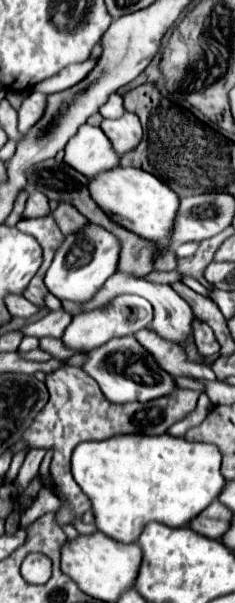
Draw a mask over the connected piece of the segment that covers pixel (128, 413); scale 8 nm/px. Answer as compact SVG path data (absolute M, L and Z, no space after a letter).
M62 366L46 376L46 388L50 394L48 404L42 408L40 416L32 422L32 426L24 432L24 440L30 448L46 448L52 450L52 464L50 474L64 494L66 502L62 504L60 512L56 512L58 524L70 524L74 516L82 516L90 510L90 500L74 482L70 472L70 454L72 450L86 440L106 440L118 434L164 434L168 428L182 420L196 408L198 392L194 390L176 390L170 396L156 398L152 402L128 402L128 404L112 404L104 398L96 380L92 380L82 368Z

